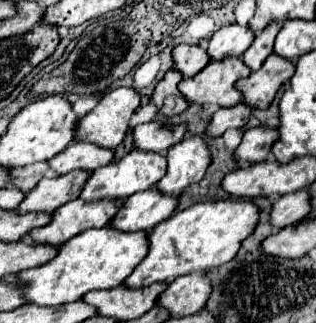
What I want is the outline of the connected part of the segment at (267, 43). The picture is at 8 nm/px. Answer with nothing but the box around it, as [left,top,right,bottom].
[243,23,281,71]

